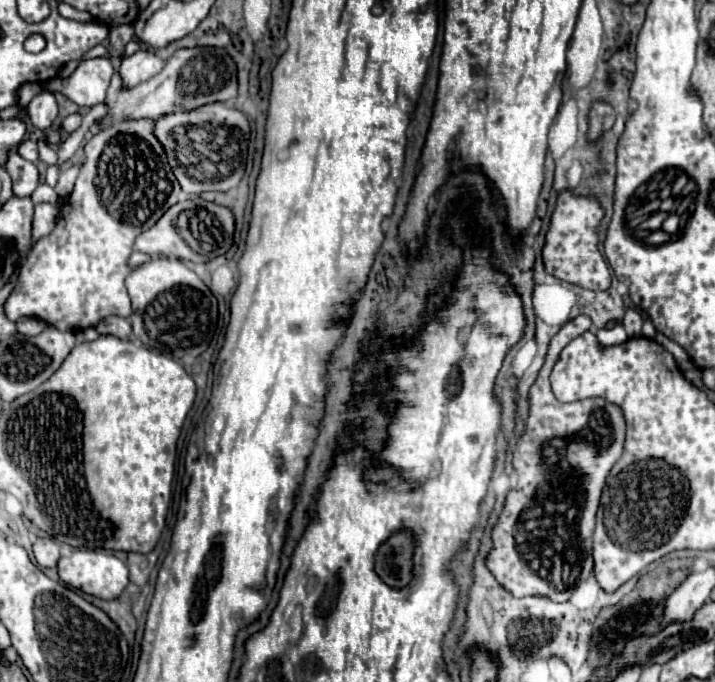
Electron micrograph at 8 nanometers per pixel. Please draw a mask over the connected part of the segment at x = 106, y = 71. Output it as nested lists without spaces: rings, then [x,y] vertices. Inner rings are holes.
[[[108,58],[84,60],[78,64],[72,76],[54,78],[46,84],[46,88],[52,92],[62,92],[78,106],[92,108],[106,100],[112,74],[114,74],[114,68]]]

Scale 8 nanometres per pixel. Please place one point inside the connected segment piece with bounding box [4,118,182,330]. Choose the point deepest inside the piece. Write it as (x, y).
(75, 276)

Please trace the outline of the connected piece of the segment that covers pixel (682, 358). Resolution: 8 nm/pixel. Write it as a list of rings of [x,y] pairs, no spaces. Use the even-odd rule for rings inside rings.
[[[660,332],[656,334],[656,342],[660,344],[660,346],[664,346],[672,356],[674,356],[674,360],[676,360],[676,364],[678,364],[678,368],[680,370],[688,370],[688,368],[694,368],[694,364],[690,362],[690,358],[688,358],[688,354],[676,344],[676,342],[672,342],[670,338],[666,338],[666,336],[662,336]]]

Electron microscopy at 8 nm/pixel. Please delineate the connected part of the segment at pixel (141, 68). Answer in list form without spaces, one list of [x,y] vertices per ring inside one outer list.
[[[138,50],[132,56],[122,58],[122,64],[118,68],[120,76],[122,76],[122,88],[130,90],[146,80],[150,80],[152,76],[156,76],[162,70],[164,62],[160,58],[156,58],[152,52],[144,52]]]

